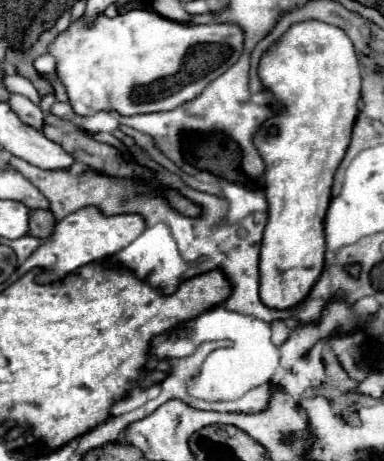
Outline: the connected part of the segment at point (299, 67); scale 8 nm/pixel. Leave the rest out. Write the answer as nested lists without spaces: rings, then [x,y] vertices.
[[[308,20],[308,22],[300,22],[300,24],[294,24],[278,44],[274,44],[266,54],[264,58],[260,60],[260,68],[258,68],[258,74],[260,74],[260,80],[262,84],[266,86],[266,90],[272,94],[272,98],[278,102],[278,118],[272,120],[272,124],[278,126],[280,134],[278,136],[266,136],[266,130],[258,132],[258,136],[254,138],[254,144],[258,148],[258,152],[262,154],[268,170],[266,170],[266,200],[268,200],[268,224],[266,224],[266,230],[264,230],[264,240],[262,240],[262,250],[260,250],[260,298],[262,302],[268,306],[268,308],[274,308],[274,310],[288,310],[288,308],[294,308],[298,306],[300,302],[306,300],[308,292],[312,290],[312,286],[316,284],[316,280],[320,278],[320,274],[324,272],[324,254],[326,254],[326,238],[324,238],[324,216],[326,216],[326,210],[328,210],[328,204],[330,204],[330,190],[332,190],[332,182],[334,182],[334,172],[336,168],[340,166],[346,150],[348,150],[348,144],[350,144],[350,138],[352,138],[352,126],[354,126],[354,120],[356,120],[356,114],[358,114],[358,100],[360,100],[360,64],[358,64],[358,58],[354,54],[354,46],[350,42],[350,38],[344,34],[344,30],[332,26],[332,24],[324,24],[324,22],[318,22],[318,20]]]

